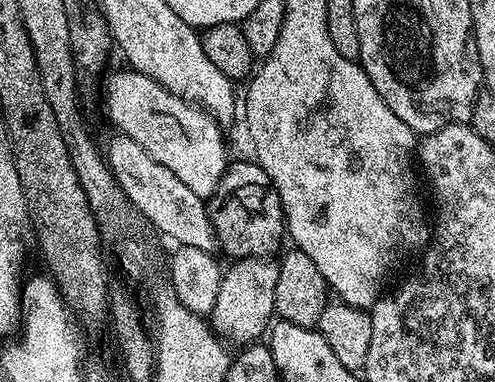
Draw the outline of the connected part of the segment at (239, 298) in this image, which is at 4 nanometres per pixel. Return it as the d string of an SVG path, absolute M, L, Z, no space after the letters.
M237 259L231 266L232 268L228 267L221 277L210 322L212 330L229 344L248 345L259 340L273 322L276 309L274 289L278 285L278 266L275 262L266 259Z

